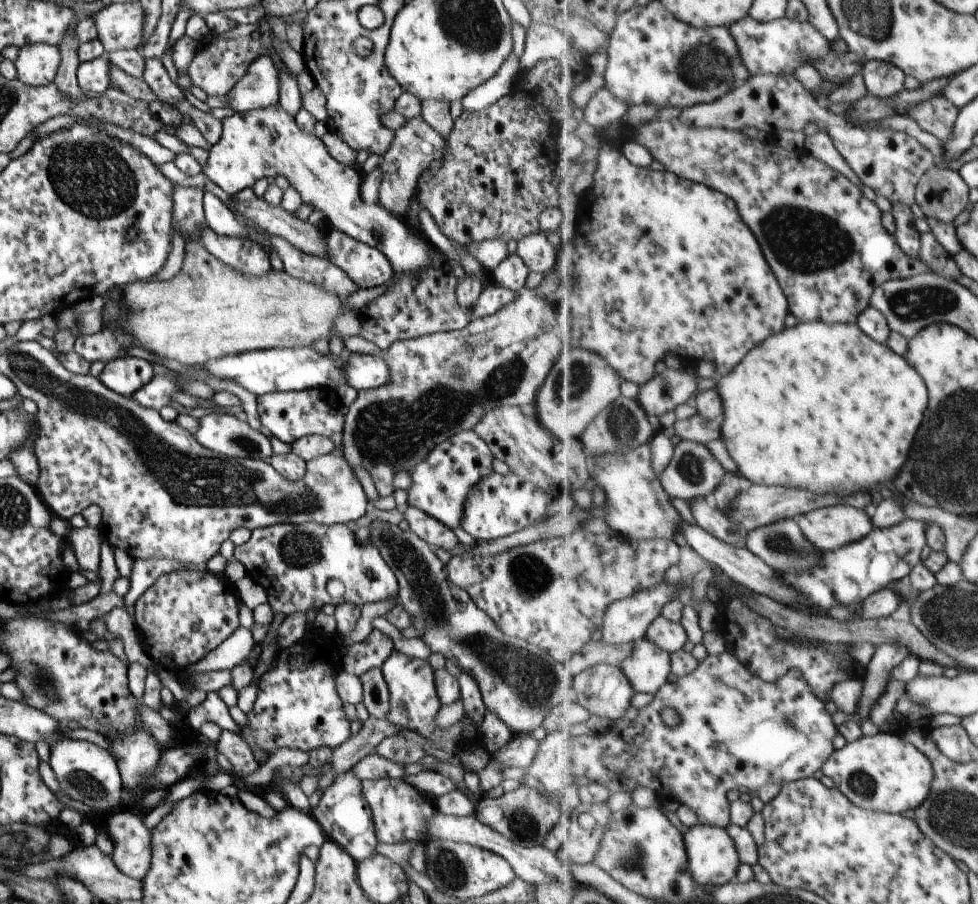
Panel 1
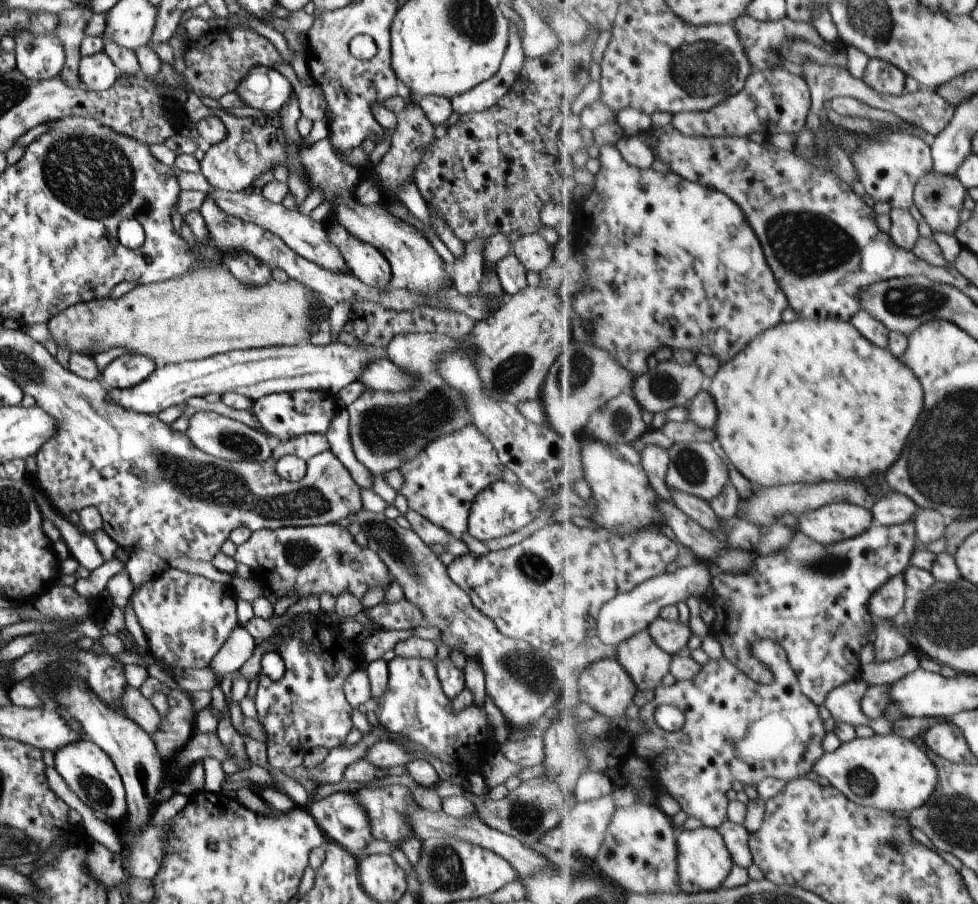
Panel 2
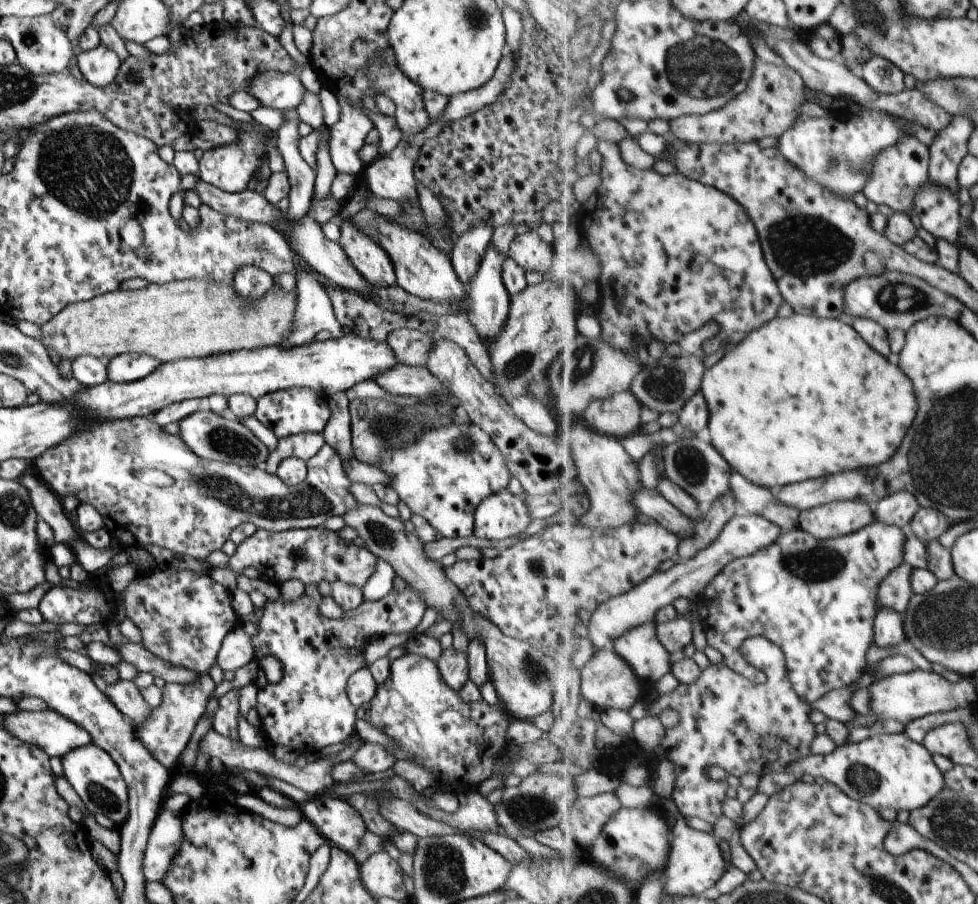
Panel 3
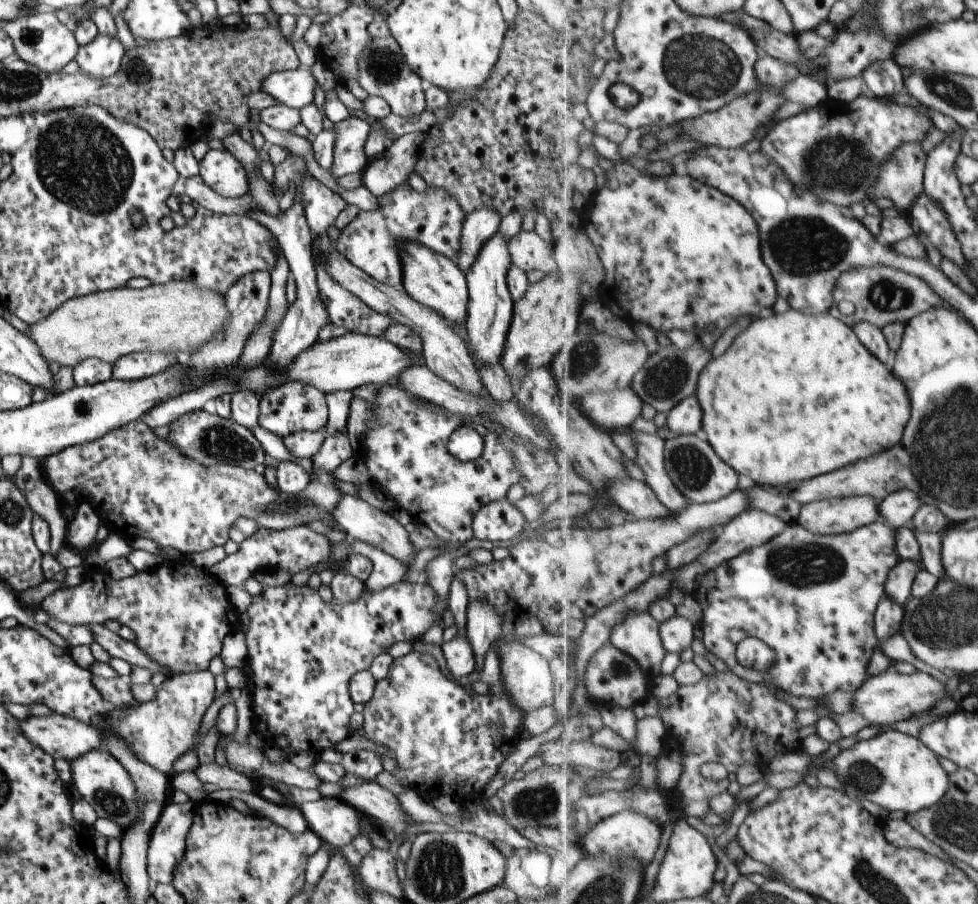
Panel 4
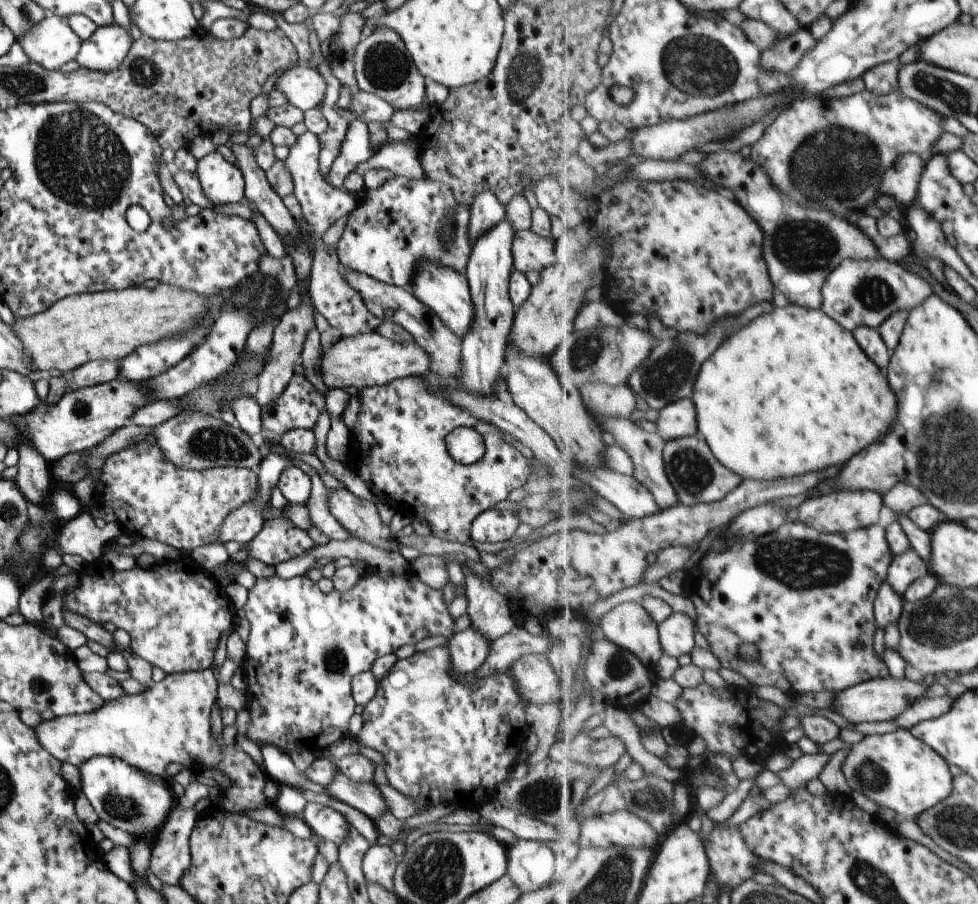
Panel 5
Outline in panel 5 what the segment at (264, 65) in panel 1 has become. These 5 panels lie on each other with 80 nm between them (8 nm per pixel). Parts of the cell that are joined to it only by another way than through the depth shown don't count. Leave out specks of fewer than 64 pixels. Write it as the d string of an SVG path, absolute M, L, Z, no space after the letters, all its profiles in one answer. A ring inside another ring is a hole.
M298 63L279 74L272 88L284 95L290 105L305 112L322 100L325 81L315 69Z

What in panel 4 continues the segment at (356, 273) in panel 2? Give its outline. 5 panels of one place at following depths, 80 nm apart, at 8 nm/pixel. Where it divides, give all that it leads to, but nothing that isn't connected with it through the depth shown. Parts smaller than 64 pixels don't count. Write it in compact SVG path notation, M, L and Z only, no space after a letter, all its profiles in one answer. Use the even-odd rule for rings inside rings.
M405 184L380 196L377 208L370 211L360 210L340 230L334 245L342 257L374 281L399 287L402 264L396 250L400 249L405 241L413 241L415 245L423 245L454 262L460 248L459 237L464 218L460 206L447 191L427 187L418 193Z

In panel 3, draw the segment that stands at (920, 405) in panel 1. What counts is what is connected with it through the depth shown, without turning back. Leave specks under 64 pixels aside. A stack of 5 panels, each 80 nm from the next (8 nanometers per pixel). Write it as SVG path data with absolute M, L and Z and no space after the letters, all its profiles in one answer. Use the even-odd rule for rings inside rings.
M795 313L790 317L777 316L767 325L749 333L739 345L725 354L710 369L707 369L702 380L701 392L708 400L710 408L710 442L727 459L733 472L741 473L754 485L768 489L778 489L787 485L800 483L809 478L820 479L829 474L839 474L847 470L861 470L873 468L887 462L905 440L909 428L915 422L919 410L918 394L914 382L906 372L894 363L889 357L875 350L860 334L855 327L841 319L830 319L818 314Z

